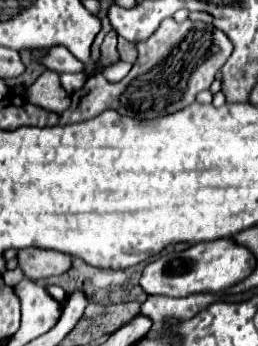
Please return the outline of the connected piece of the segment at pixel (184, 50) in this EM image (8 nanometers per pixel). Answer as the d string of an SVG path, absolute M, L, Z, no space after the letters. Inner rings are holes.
M172 17L160 23L152 39L136 43L136 47L138 61L120 83L108 83L98 75L90 77L80 91L71 94L71 105L64 111L64 125L94 119L106 109L136 119L154 119L176 113L192 105L196 95L212 85L214 75L232 55L232 41L220 29L190 19L178 23Z

